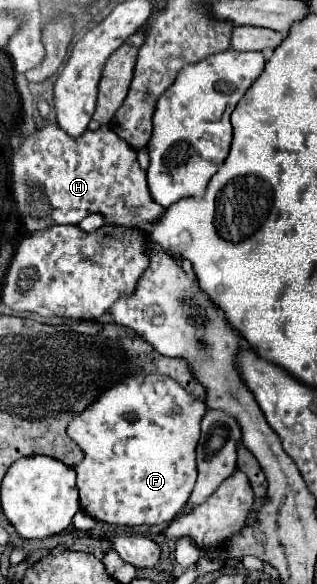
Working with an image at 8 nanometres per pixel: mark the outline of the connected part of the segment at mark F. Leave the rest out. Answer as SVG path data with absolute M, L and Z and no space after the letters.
M134 373L110 385L100 393L84 413L78 413L66 433L84 453L80 465L74 467L78 479L82 511L96 521L112 525L156 525L170 521L186 503L196 483L196 445L200 439L200 421L208 411L202 399L192 397L180 383L164 375Z

